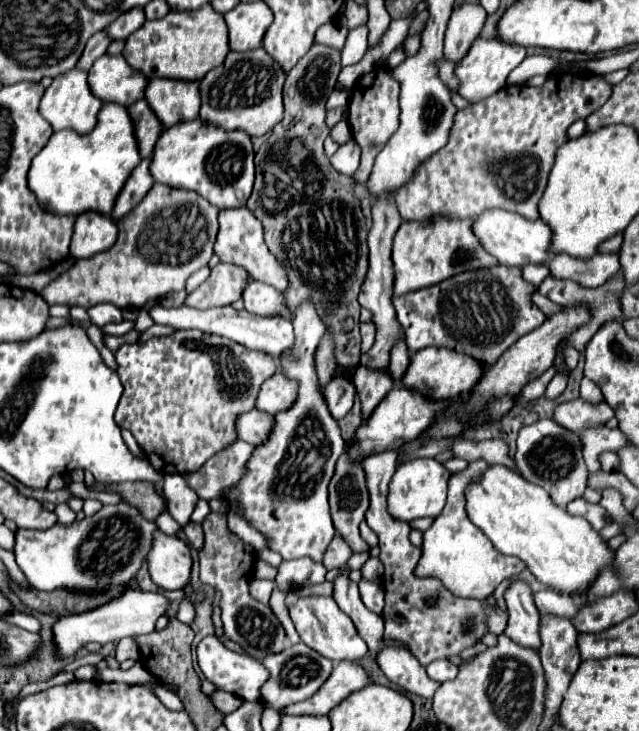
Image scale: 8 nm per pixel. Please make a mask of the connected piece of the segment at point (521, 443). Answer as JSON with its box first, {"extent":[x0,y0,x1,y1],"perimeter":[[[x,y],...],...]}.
{"extent":[514,420,590,508],"perimeter":[[[538,420],[530,426],[522,426],[516,444],[518,450],[514,454],[514,460],[520,468],[520,474],[528,482],[542,486],[560,508],[566,508],[568,502],[584,494],[590,472],[582,456],[584,444],[580,444],[580,434],[564,430],[554,420]]]}

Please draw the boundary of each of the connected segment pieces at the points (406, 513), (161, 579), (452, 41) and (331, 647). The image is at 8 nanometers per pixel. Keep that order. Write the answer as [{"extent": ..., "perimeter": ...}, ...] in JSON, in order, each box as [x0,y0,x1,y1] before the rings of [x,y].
[{"extent":[388,458,450,522],"perimeter":[[[414,458],[414,460],[408,460],[406,464],[400,464],[388,486],[388,512],[394,518],[406,520],[406,522],[412,522],[424,516],[436,518],[446,504],[448,478],[450,478],[450,472],[436,458]]]},{"extent":[148,532,192,590],"perimeter":[[[156,532],[154,546],[148,554],[148,570],[152,582],[162,590],[186,588],[192,574],[192,554],[188,542]]]},{"extent":[444,2,486,64],"perimeter":[[[464,2],[456,6],[452,10],[446,36],[444,36],[444,58],[456,64],[476,40],[478,32],[484,26],[484,20],[486,20],[486,14],[480,2],[474,2],[474,4]]]},{"extent":[290,596,368,662],"perimeter":[[[310,596],[310,598],[298,598],[290,606],[290,618],[296,626],[296,632],[300,634],[300,640],[316,650],[318,654],[330,658],[332,662],[344,662],[344,660],[360,660],[368,654],[366,642],[358,636],[352,620],[338,608],[334,598],[330,596]]]}]

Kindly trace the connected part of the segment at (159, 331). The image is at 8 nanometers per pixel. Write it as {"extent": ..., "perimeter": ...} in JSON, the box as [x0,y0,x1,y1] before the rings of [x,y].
{"extent":[140,324,174,340],"perimeter":[[[154,324],[148,330],[142,333],[142,338],[140,338],[140,340],[149,340],[152,337],[157,336],[167,336],[171,335],[173,332],[174,329],[169,326]]]}

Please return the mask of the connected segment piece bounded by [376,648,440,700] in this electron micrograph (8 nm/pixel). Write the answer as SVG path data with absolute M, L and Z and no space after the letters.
M384 648L376 656L376 660L386 678L404 688L406 692L432 700L436 688L440 686L438 682L428 678L424 666L420 666L414 654L410 654L406 648Z

